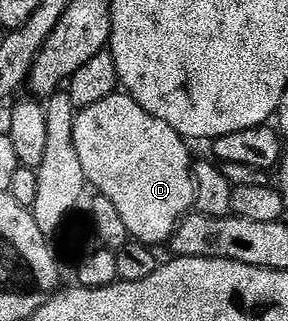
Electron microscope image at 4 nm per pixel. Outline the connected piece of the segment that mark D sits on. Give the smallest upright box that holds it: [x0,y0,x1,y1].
[73,91,195,246]

